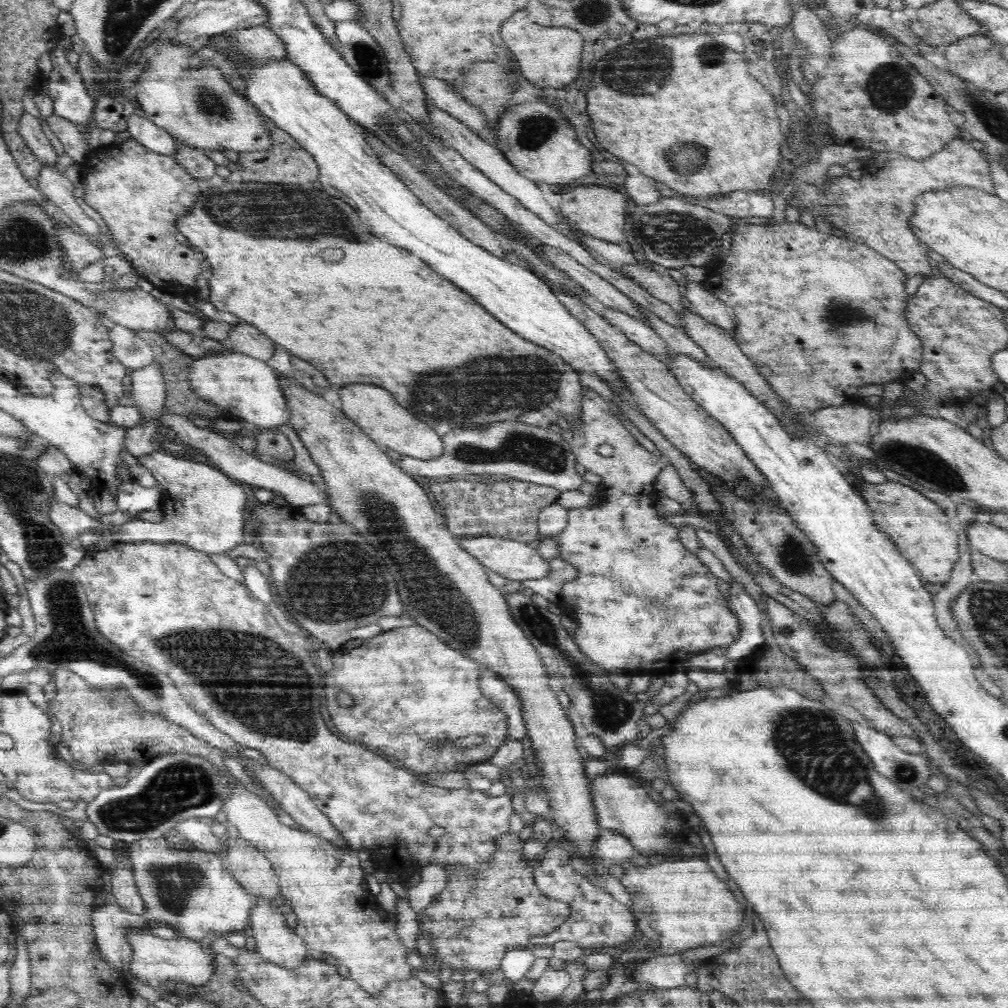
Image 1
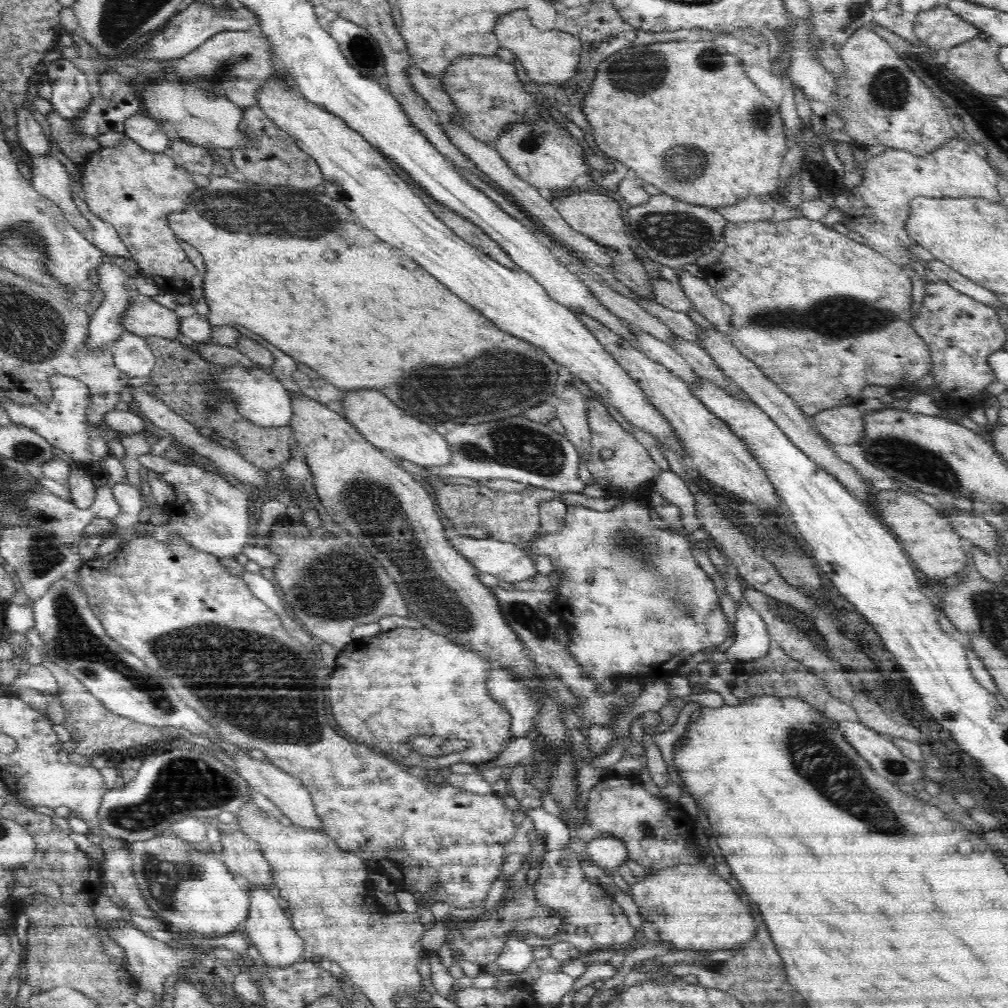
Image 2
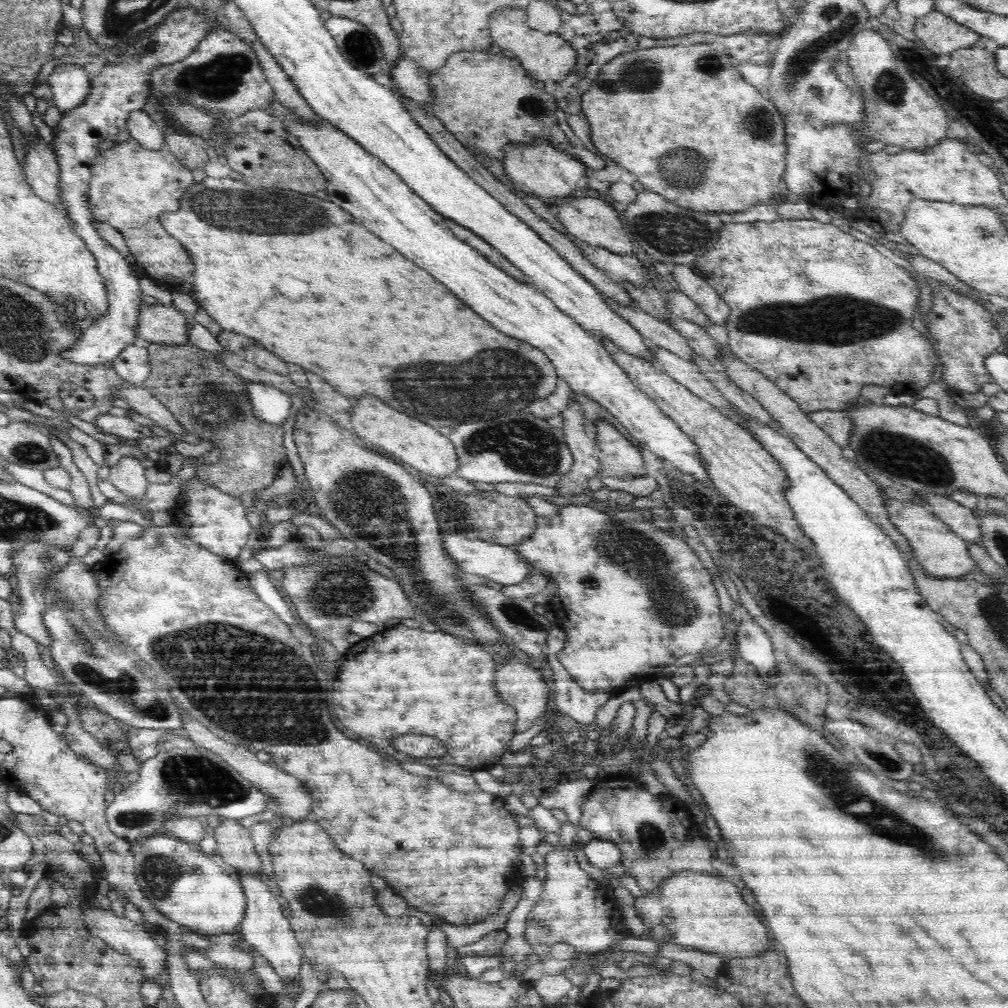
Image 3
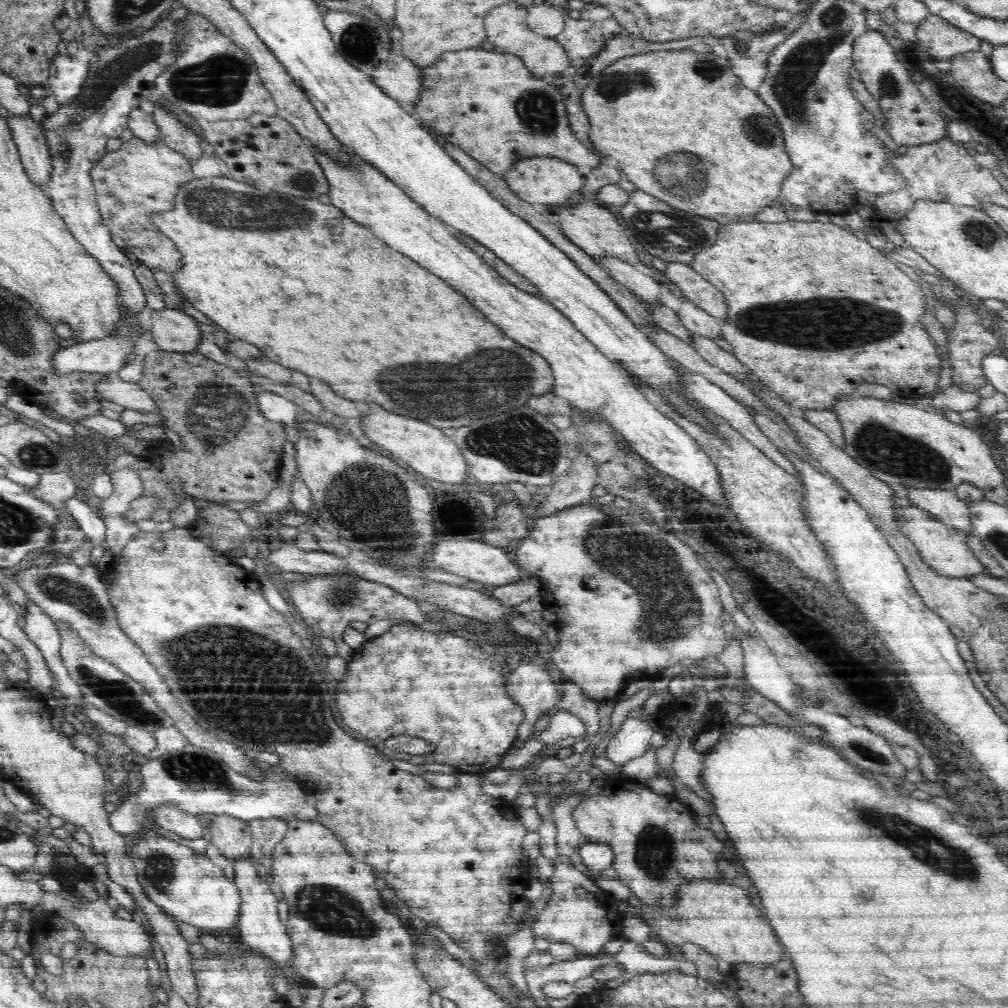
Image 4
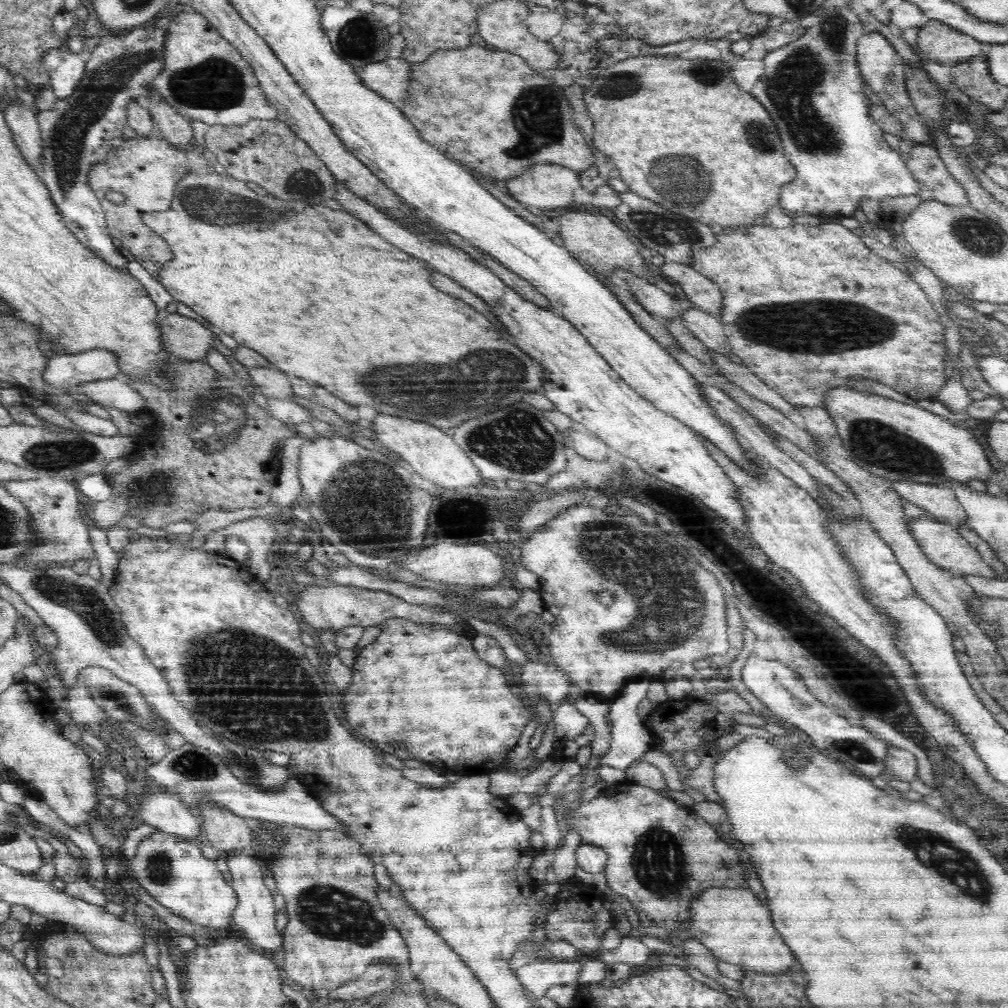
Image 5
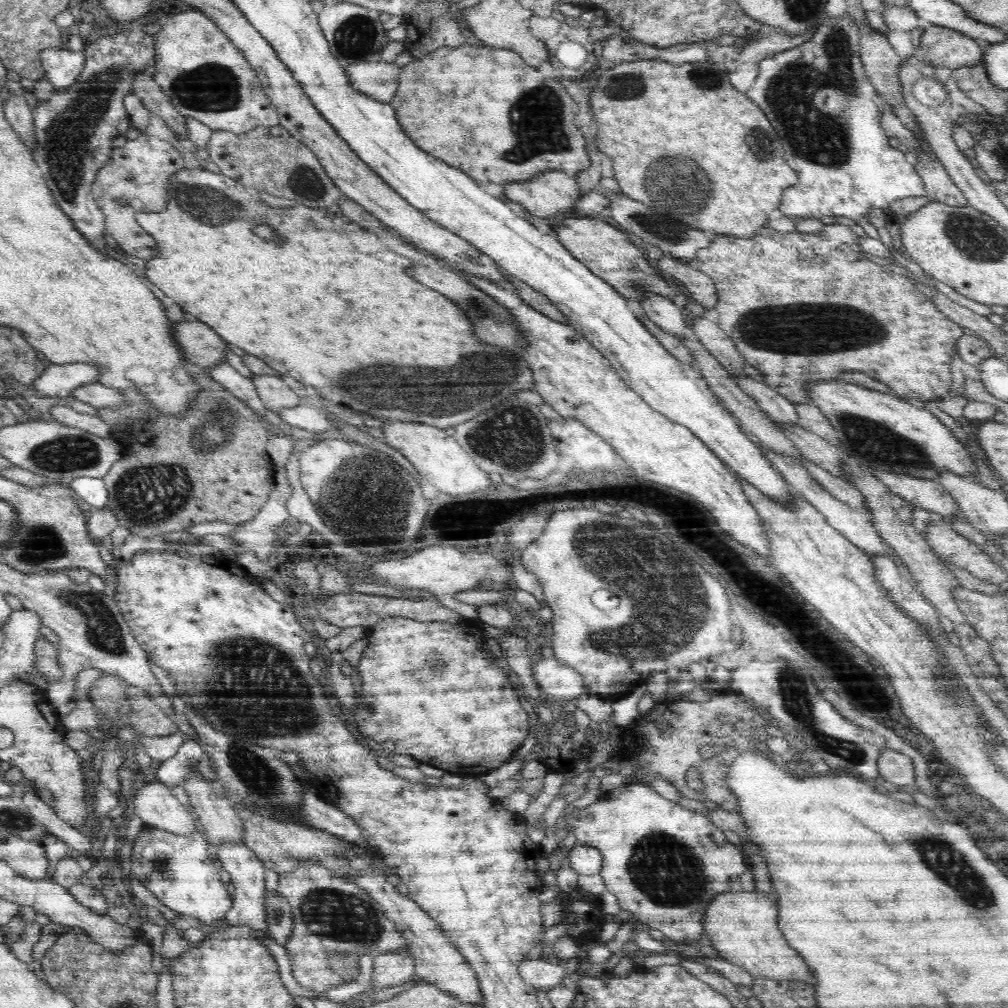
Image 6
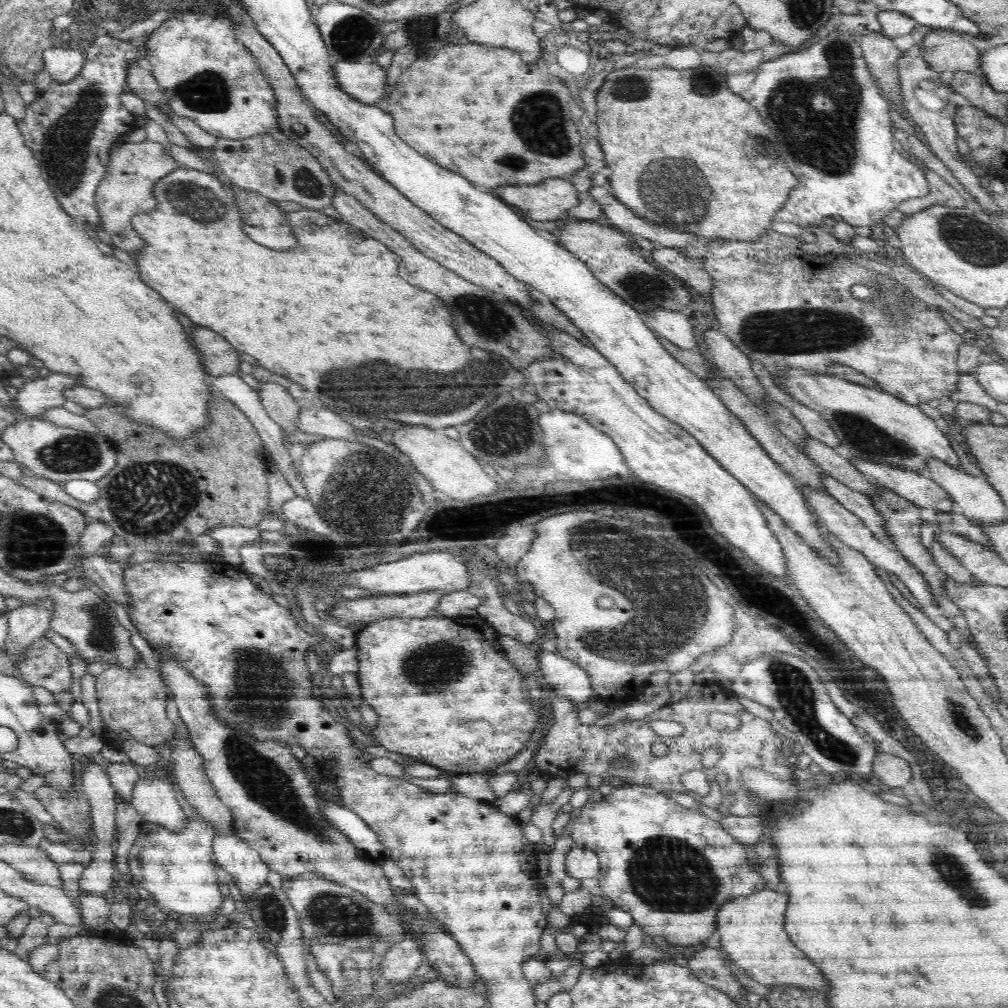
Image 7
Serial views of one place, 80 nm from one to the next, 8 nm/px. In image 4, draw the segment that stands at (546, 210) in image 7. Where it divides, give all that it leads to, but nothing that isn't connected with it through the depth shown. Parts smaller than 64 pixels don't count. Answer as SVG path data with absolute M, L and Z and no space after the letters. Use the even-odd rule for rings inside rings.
M554 155L522 157L511 165L512 168L506 171L502 178L518 198L530 204L562 204L571 198L572 192L579 190L585 184L585 178L578 173L578 166L575 163L555 158Z

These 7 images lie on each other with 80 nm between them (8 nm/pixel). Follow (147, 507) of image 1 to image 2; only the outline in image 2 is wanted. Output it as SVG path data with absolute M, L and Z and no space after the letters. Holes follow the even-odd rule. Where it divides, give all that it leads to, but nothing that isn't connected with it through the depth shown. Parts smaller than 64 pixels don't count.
M116 483L111 486L112 494L120 505L121 514L112 519L112 528L103 532L104 539L110 538L114 529L134 527L138 522L142 507L146 504L146 497L140 495L137 483Z

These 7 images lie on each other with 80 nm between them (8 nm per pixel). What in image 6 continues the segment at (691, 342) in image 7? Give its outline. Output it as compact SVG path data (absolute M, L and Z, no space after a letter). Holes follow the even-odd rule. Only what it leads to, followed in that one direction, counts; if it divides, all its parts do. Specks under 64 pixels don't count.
M648 294L648 298L641 303L646 319L658 325L664 332L674 337L691 336L686 320L684 320L683 310L674 305L672 300L659 294Z

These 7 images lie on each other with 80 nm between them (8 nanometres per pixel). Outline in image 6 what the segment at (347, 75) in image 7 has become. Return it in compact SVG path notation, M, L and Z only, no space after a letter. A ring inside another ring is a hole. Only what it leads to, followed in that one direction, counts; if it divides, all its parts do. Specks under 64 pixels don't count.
M371 59L352 63L347 68L352 85L364 95L371 96L379 102L390 102L396 94L398 76L404 68L399 68L382 60Z

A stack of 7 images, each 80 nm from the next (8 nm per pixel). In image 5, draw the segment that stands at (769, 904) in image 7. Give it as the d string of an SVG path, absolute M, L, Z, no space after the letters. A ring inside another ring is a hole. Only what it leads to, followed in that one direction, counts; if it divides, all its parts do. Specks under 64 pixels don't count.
M710 888L694 904L689 904L692 928L688 934L710 948L718 961L738 964L743 970L760 974L780 974L796 964L796 958L776 932L768 906L762 904L750 890L738 888Z

